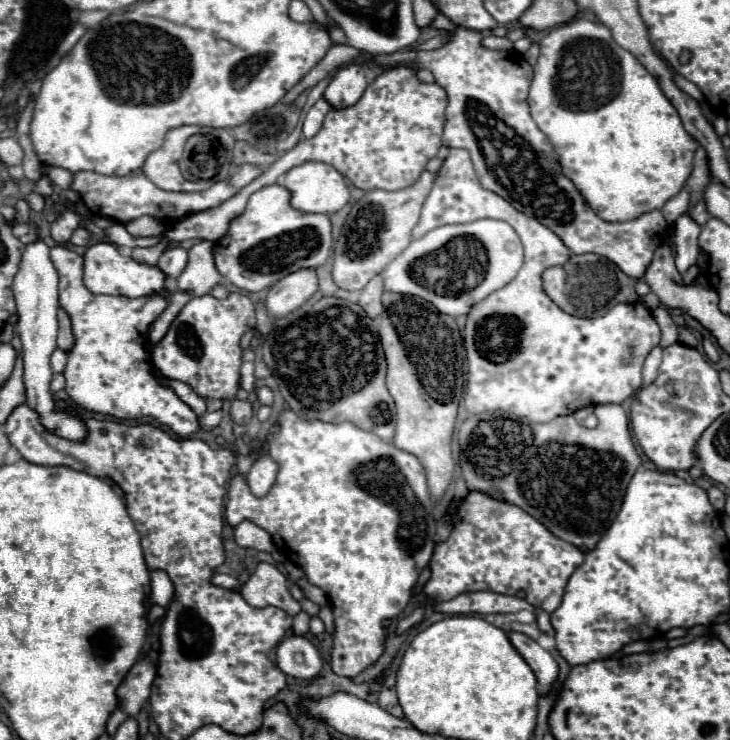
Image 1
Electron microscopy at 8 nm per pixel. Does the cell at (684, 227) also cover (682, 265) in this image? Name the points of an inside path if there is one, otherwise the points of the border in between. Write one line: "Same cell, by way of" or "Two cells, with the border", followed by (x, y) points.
Same cell, by way of (684, 246)

